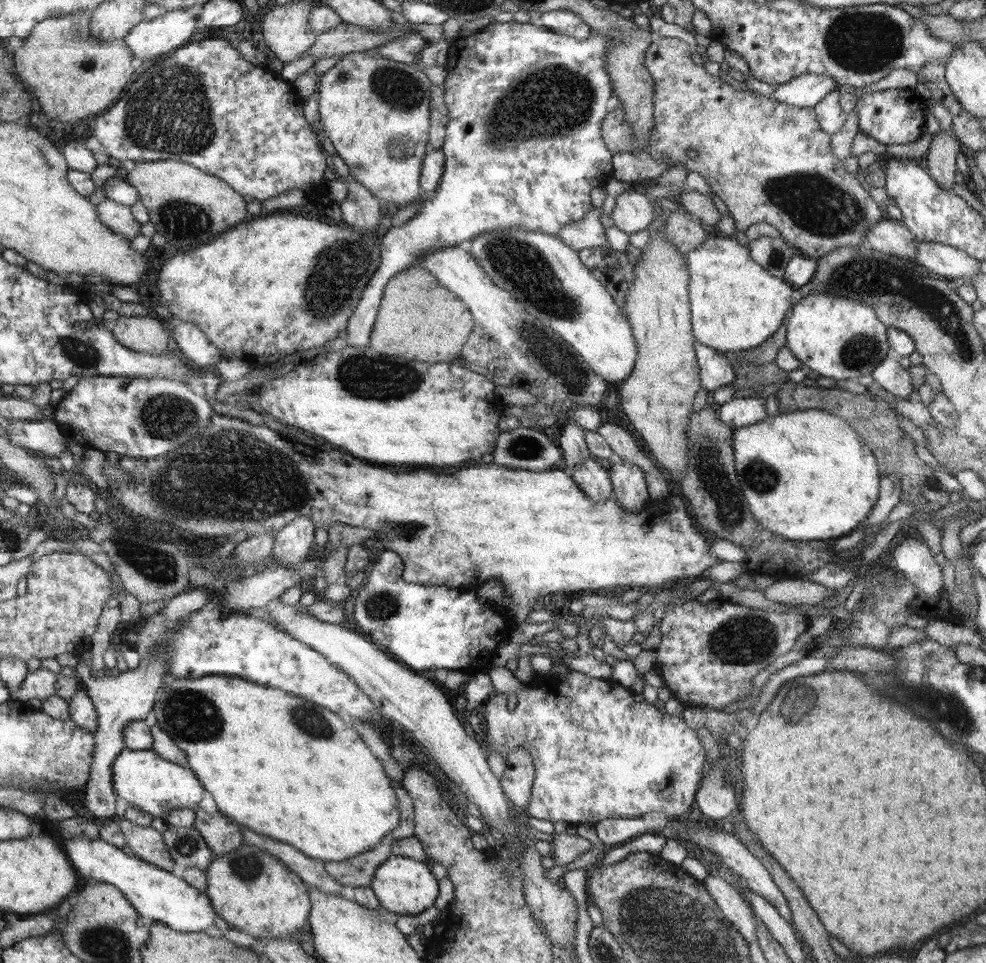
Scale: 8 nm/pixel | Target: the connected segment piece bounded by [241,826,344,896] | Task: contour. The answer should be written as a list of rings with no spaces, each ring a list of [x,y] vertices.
[[[242,826],[241,828],[243,828],[243,836],[245,838],[244,844],[256,846],[258,849],[272,854],[278,861],[286,864],[292,870],[292,873],[296,873],[298,877],[303,878],[303,881],[307,881],[313,888],[328,894],[342,896],[344,887],[336,882],[336,879],[328,875],[324,861],[314,860],[302,855],[296,848],[290,847],[288,844],[282,844],[282,842],[257,834],[257,832],[248,828]]]

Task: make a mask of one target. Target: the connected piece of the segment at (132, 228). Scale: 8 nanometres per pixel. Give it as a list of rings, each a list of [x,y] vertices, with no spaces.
[[[109,198],[100,202],[98,211],[102,222],[111,229],[112,232],[119,233],[120,236],[133,239],[140,233],[141,222],[138,222],[131,211],[131,206],[118,204]]]

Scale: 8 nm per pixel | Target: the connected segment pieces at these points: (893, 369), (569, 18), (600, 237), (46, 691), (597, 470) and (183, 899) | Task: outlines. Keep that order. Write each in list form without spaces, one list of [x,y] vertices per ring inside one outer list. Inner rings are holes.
[[[889,357],[871,374],[883,388],[883,394],[890,393],[902,399],[910,399],[915,393],[912,376],[904,370],[896,357]]]
[[[569,10],[550,11],[541,14],[538,22],[552,32],[576,37],[578,40],[586,40],[591,33],[591,28],[580,16]]]
[[[592,208],[581,221],[564,226],[557,237],[577,251],[606,245],[604,226],[600,222],[600,208]]]
[[[40,667],[26,675],[21,688],[13,692],[13,698],[27,702],[32,698],[38,698],[41,701],[50,699],[56,692],[56,686],[54,686],[56,680],[58,675],[55,672]]]
[[[592,455],[582,460],[582,463],[576,463],[569,471],[579,488],[596,504],[614,495],[609,470],[597,464]]]
[[[100,837],[94,841],[88,838],[61,838],[60,842],[80,876],[89,882],[110,884],[118,888],[140,916],[167,924],[178,932],[219,932],[215,924],[217,913],[208,894],[200,893],[195,886],[188,885],[179,873],[170,873],[148,861],[139,860],[138,857],[132,858]]]

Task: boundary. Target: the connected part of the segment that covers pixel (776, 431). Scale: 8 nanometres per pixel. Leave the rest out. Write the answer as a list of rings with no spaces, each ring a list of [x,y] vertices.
[[[818,409],[799,410],[794,412],[779,413],[777,416],[767,417],[762,422],[734,430],[734,455],[735,469],[738,470],[739,483],[743,489],[743,495],[747,497],[751,513],[768,531],[788,540],[800,541],[824,541],[843,537],[859,528],[860,522],[870,514],[872,507],[876,504],[882,473],[879,469],[878,459],[871,448],[859,435],[852,424],[848,426],[843,417],[834,413],[824,412]]]

